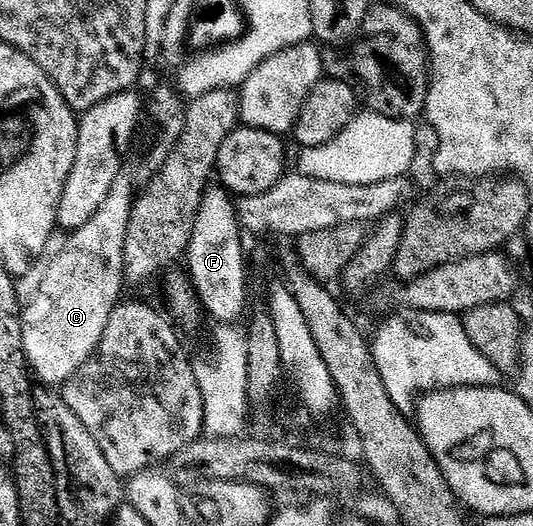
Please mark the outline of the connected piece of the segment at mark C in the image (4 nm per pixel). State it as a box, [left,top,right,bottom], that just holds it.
[20,177,134,389]

